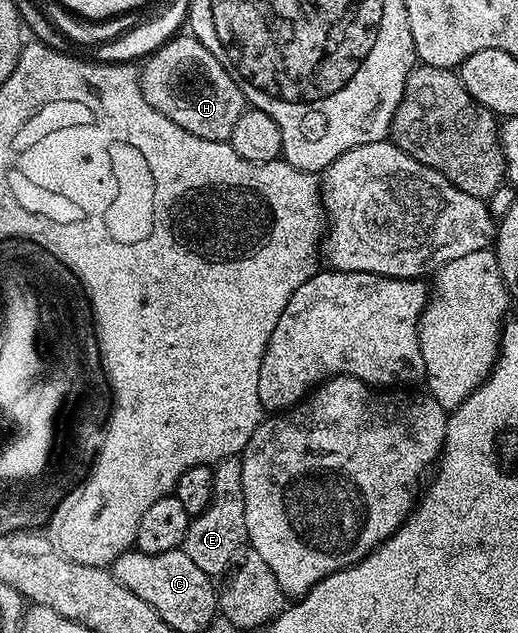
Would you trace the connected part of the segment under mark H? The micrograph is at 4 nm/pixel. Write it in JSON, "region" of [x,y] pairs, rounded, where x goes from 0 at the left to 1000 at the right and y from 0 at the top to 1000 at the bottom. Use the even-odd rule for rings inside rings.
{"region":[[[367,54],[340,55],[274,96],[268,141],[295,174],[319,180],[326,193],[390,221],[444,223],[458,186],[473,174],[458,130],[442,123],[434,104],[388,73],[384,62]]]}

